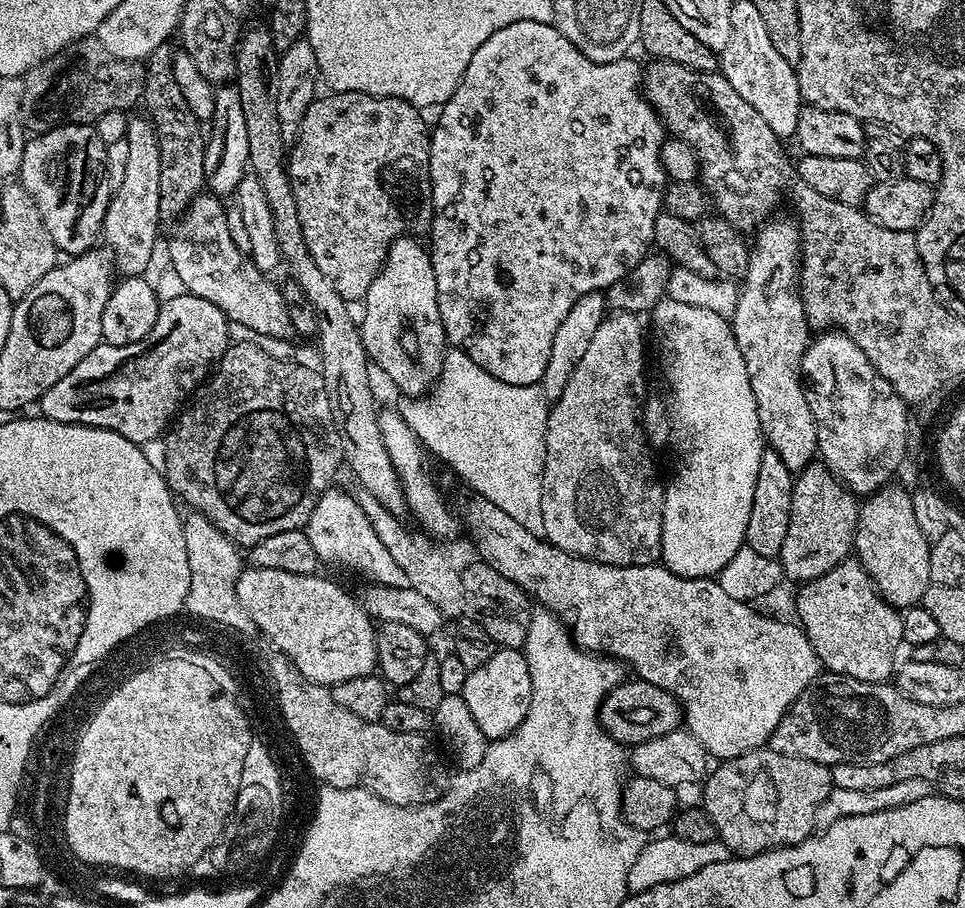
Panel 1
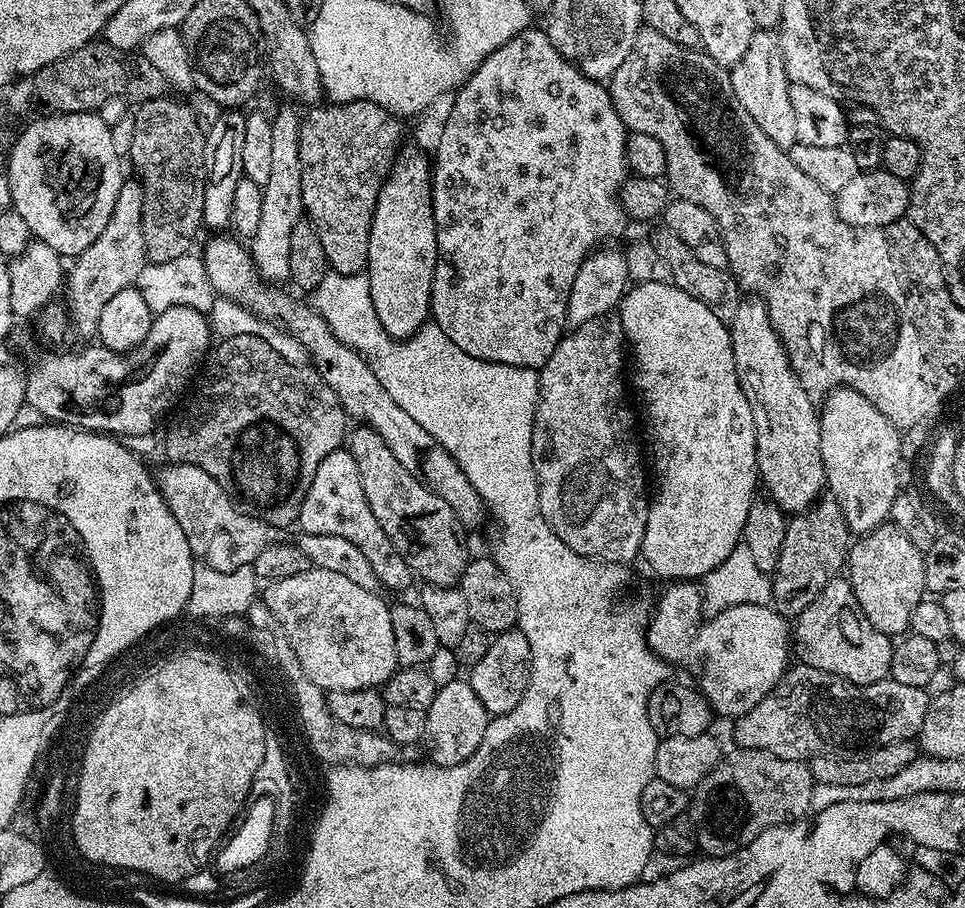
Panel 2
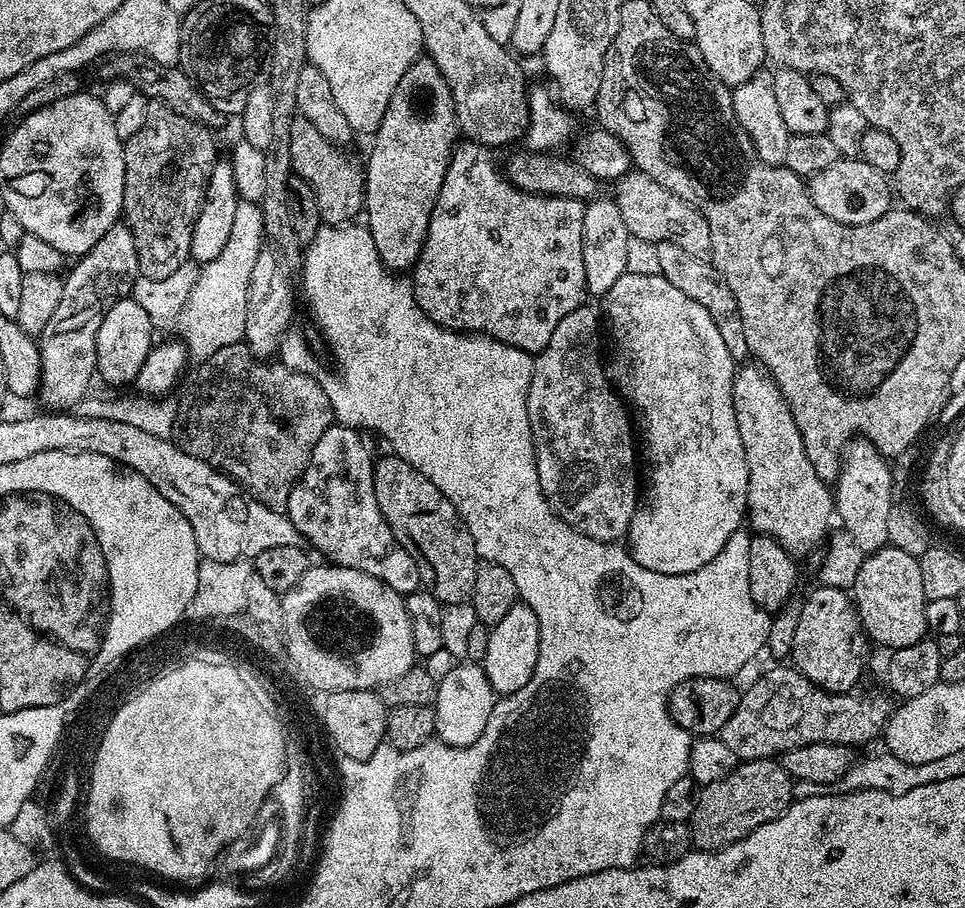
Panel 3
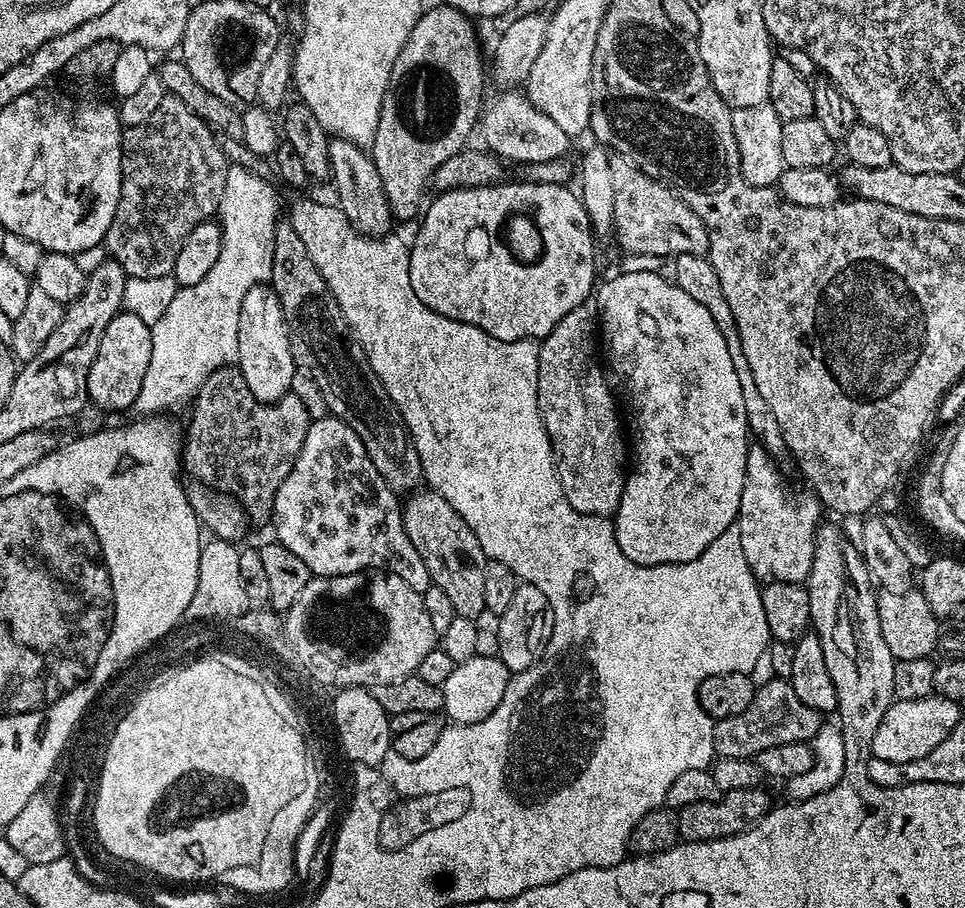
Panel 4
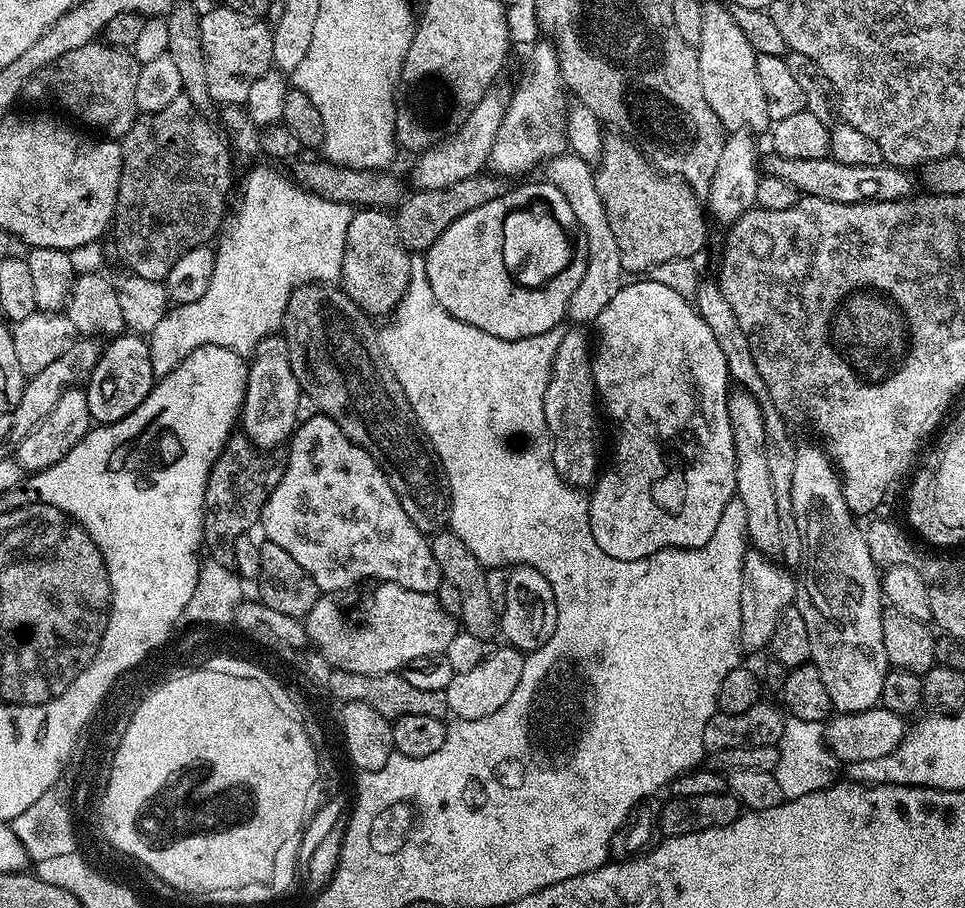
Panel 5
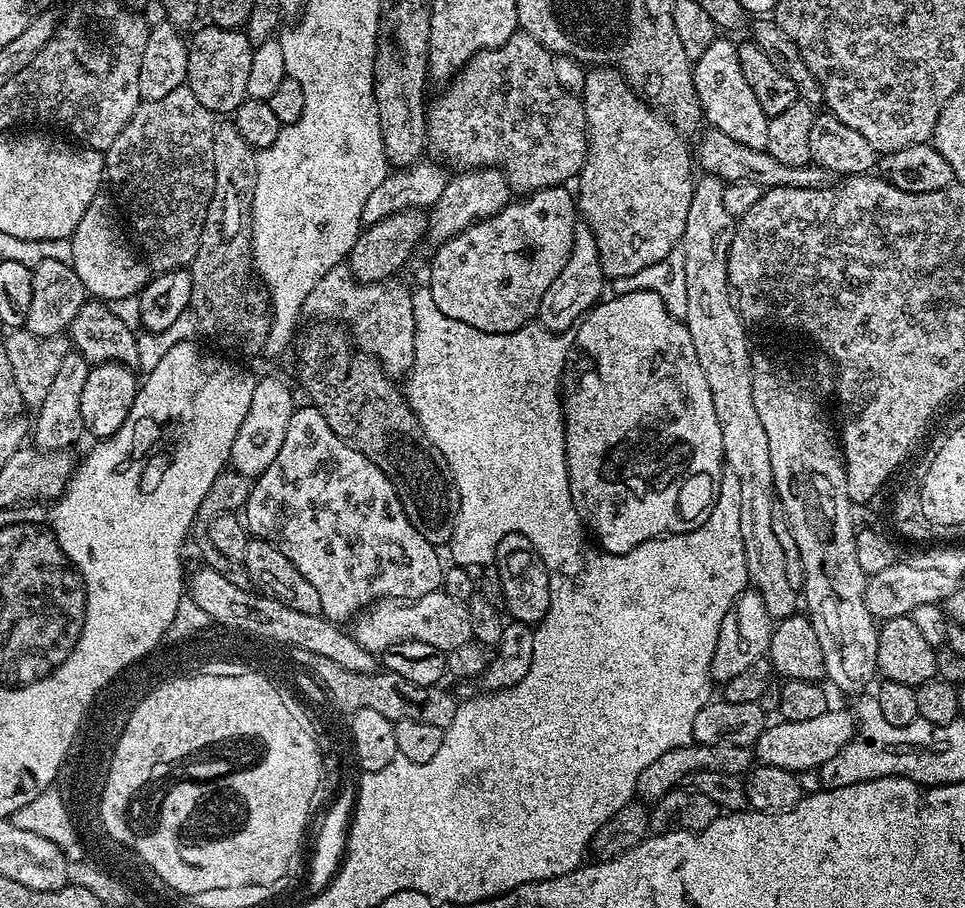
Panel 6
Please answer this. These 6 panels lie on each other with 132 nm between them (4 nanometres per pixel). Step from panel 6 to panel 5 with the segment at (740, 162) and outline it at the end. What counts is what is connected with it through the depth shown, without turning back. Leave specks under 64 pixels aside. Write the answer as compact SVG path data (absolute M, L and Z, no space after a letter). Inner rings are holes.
M775 154L763 157L762 168L767 175L774 178L786 178L804 196L817 196L826 202L842 202L843 204L865 204L871 200L906 200L913 195L912 180L907 171L893 168L892 165L882 163L878 166L846 166L846 162L833 160L831 155L822 158L785 158Z

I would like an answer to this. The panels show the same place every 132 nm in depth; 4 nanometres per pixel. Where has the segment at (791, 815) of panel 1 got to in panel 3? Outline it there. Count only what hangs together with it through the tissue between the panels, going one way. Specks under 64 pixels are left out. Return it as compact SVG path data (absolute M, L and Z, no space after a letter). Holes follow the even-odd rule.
M779 759L746 760L718 782L699 789L692 811L690 827L692 843L701 852L716 852L739 840L745 840L758 826L776 820L787 810L794 797L792 775L780 765Z

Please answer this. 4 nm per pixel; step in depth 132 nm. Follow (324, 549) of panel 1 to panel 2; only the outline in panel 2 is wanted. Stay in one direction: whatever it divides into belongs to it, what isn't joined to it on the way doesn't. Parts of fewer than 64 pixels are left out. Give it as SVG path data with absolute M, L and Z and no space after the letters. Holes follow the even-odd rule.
M342 446L322 458L322 466L318 466L318 474L314 474L314 482L310 482L310 490L302 502L298 528L300 532L309 532L311 536L338 534L338 538L354 542L354 546L366 554L366 562L370 562L374 574L385 589L388 587L392 592L404 592L414 583L410 566L406 566L402 554L398 554L386 530L378 526L378 518L374 518L370 502L366 502L358 466L347 447Z

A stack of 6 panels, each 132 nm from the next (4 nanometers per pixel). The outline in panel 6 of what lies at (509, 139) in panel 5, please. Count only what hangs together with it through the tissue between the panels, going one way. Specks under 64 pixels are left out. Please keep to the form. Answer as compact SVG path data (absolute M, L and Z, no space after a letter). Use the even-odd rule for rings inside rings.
M485 166L462 170L456 175L449 179L446 190L442 190L442 198L438 198L438 202L433 204L428 212L427 239L433 240L433 245L436 246L454 238L460 232L465 232L478 220L489 220L490 217L497 216L514 196L512 185L499 167Z

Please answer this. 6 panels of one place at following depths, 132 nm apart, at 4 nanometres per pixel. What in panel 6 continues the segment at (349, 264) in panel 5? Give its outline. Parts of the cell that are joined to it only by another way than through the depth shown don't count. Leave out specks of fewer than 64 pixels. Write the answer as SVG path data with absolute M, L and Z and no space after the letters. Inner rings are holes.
M347 263L335 264L318 280L318 286L306 294L302 309L305 317L320 322L335 322L350 333L355 345L362 352L379 360L380 367L393 378L403 377L414 362L414 310L413 293L399 288L396 282L364 284L357 280Z

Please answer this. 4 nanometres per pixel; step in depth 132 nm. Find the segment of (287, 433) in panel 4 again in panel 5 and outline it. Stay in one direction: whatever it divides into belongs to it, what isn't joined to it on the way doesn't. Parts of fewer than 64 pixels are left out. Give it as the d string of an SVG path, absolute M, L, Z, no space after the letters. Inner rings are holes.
M233 434L225 441L220 449L216 461L212 464L212 469L206 482L206 494L204 495L204 538L203 547L207 555L213 560L217 560L223 568L232 568L234 565L234 550L236 549L236 539L245 535L249 531L251 524L255 525L260 518L262 507L261 494L267 493L278 479L278 464L271 460L271 455L265 454L257 448L247 436L243 434Z

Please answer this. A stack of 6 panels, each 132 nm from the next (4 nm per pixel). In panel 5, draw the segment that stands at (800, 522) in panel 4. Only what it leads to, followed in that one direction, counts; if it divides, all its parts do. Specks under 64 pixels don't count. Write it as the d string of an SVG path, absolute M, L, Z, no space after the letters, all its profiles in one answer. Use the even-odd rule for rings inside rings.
M749 550L744 555L742 566L742 618L740 619L740 643L745 649L767 649L780 621L780 615L793 603L798 592L798 580L780 564L775 564L771 555L760 550Z

